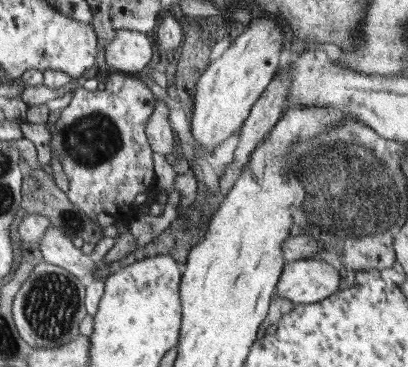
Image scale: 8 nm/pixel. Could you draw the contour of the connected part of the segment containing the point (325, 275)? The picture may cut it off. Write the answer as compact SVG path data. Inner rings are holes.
M317 258L301 259L283 265L283 274L274 294L291 300L295 305L311 304L339 290L343 274L331 264Z

